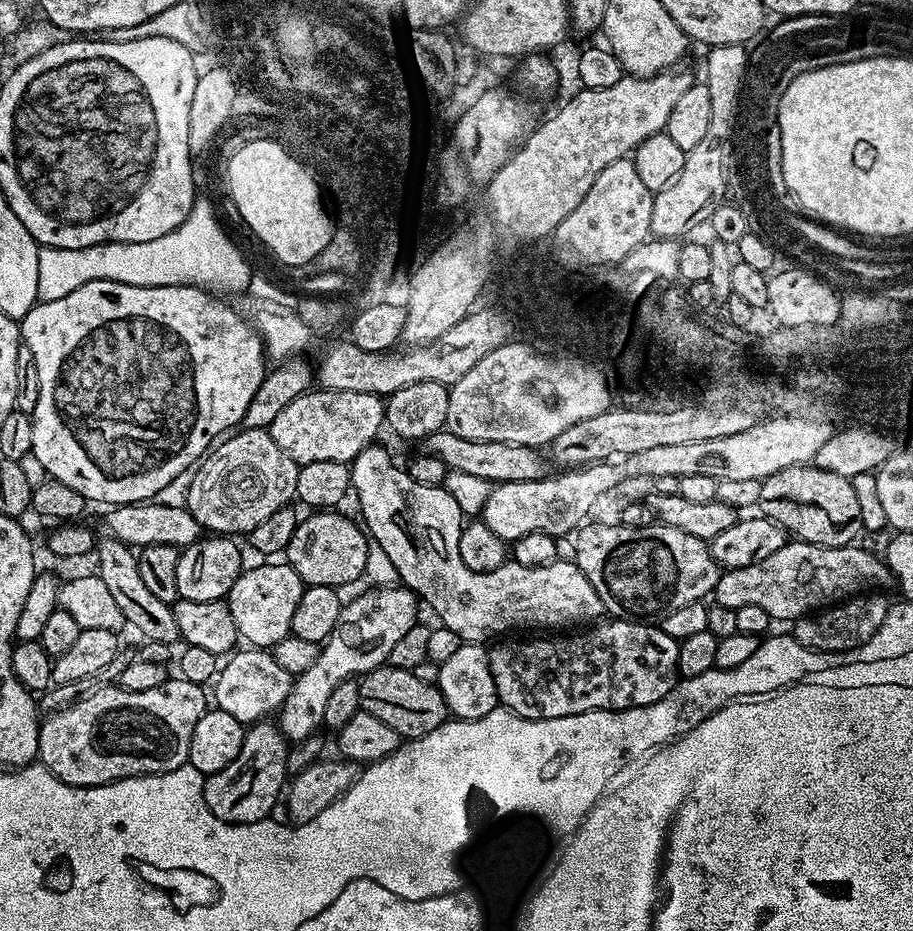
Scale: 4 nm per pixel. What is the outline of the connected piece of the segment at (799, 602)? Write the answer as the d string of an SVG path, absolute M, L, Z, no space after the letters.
M793 539L785 542L782 550L774 550L774 554L762 558L762 562L754 562L754 566L721 571L714 600L717 605L733 609L762 606L773 621L795 622L810 612L839 604L849 596L858 596L869 590L884 590L893 580L893 572L887 563L859 546L831 548Z

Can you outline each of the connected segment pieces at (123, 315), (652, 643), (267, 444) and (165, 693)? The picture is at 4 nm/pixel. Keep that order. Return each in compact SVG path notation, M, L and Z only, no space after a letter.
M95 280L86 282L86 286L78 286L78 290L66 294L66 298L38 302L24 315L24 319L19 321L22 344L30 350L30 354L34 354L34 366L38 366L38 406L34 406L30 413L34 426L31 452L38 456L51 479L66 482L66 486L78 490L78 494L82 494L88 502L97 500L100 504L108 504L107 506L148 502L159 497L156 495L163 488L170 487L184 471L187 473L209 451L213 441L223 437L243 421L246 410L266 375L264 341L245 317L244 321L230 305L223 304L218 297L220 296L195 284L147 288L113 280Z
M604 618L591 626L585 627L583 630L573 632L576 632L573 636L544 634L541 635L544 636L541 640L512 640L516 638L508 638L503 642L493 643L488 654L488 661L490 662L490 674L494 674L497 701L516 716L521 716L527 720L549 720L550 718L566 718L583 712L621 712L623 708L650 706L654 702L666 698L666 694L670 694L670 690L678 682L678 677L680 676L680 667L678 666L680 641L670 638L670 634L666 634L655 623L637 622L632 618Z
M244 428L232 435L221 439L199 461L188 484L188 513L200 523L201 529L212 534L252 532L274 510L291 505L296 495L300 469L267 430Z
M169 678L154 690L126 690L119 686L96 686L70 706L45 715L40 725L39 763L46 765L62 782L79 788L93 788L99 784L112 784L131 776L155 776L161 772L178 770L188 763L190 738L198 718L209 707L205 689L194 682Z

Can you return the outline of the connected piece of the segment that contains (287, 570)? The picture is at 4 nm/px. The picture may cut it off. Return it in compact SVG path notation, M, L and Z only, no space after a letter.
M286 562L260 563L264 564L257 568L245 567L241 571L227 594L226 603L234 618L239 639L249 640L253 649L268 650L291 633L294 610L298 607L298 598L302 598L306 585Z

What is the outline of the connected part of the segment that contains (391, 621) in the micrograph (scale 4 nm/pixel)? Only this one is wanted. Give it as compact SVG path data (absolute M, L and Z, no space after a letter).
M372 586L340 609L338 626L324 641L320 656L310 670L295 677L290 694L278 709L278 727L284 739L293 742L316 732L324 723L326 702L334 686L360 678L375 668L388 664L390 649L418 622L418 597L403 586Z

